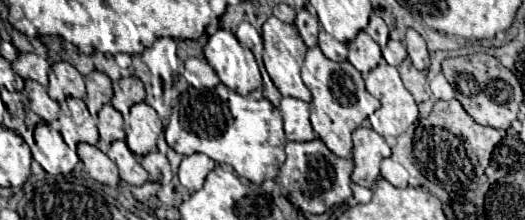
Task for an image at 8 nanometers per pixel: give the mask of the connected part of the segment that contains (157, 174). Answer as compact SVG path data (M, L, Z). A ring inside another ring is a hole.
M153 152L153 154L147 154L145 158L141 158L141 166L149 172L149 176L151 176L153 182L161 182L163 178L169 182L169 180L173 178L167 158L161 156L159 152ZM163 164L165 164L165 166L163 166ZM165 172L167 172L167 176L165 176Z

